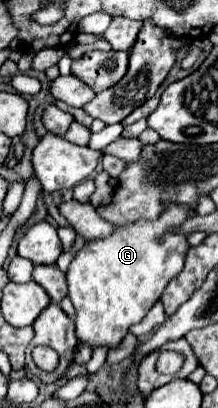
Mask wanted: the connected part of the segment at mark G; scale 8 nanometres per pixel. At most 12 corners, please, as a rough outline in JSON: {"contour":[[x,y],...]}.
{"contour":[[159,219],[87,243],[67,271],[75,333],[115,349],[183,269],[189,245]]}

